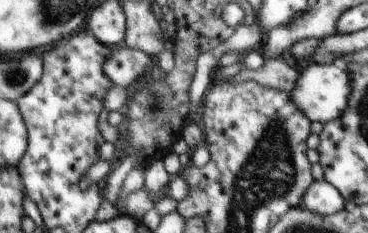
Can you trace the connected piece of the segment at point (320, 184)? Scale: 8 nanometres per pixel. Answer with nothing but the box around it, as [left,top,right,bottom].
[301,180,345,216]

